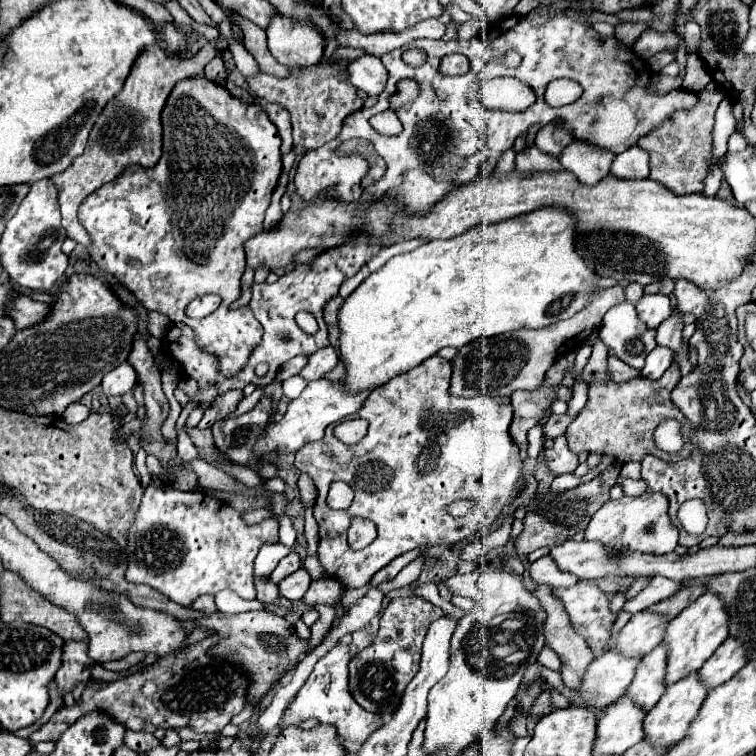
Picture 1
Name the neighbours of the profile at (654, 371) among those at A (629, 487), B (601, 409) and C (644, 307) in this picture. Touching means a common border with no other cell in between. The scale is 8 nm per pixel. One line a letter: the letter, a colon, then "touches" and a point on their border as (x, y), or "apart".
A: apart
B: touches (659, 377)
C: apart

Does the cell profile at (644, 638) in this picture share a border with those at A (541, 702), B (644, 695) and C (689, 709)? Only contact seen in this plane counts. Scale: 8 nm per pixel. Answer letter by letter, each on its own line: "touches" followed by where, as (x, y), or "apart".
A: apart
B: touches (652, 649)
C: apart

